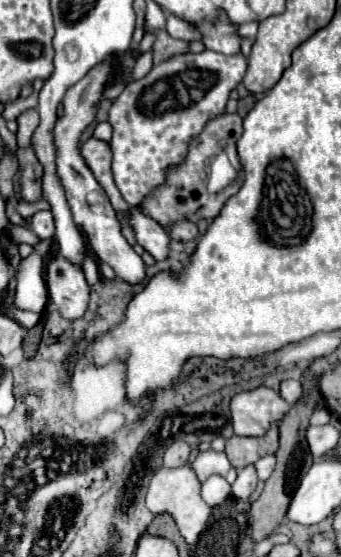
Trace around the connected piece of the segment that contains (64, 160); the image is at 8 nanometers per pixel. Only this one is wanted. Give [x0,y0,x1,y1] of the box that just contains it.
[52,56,144,284]

